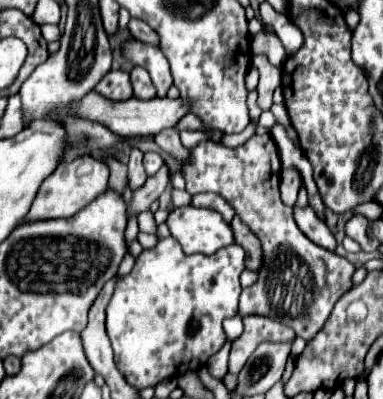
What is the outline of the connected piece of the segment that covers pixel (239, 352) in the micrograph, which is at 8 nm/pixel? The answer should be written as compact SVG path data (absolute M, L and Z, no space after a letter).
M244 316L244 332L232 342L228 368L238 374L260 342L284 342L292 338L292 330L268 316Z

